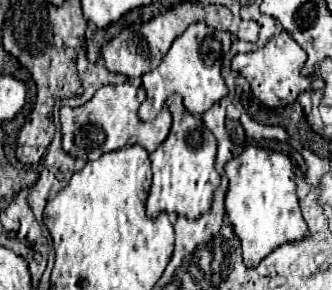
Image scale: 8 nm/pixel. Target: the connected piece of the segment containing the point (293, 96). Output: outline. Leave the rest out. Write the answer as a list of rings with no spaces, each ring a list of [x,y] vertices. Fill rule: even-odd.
[[[285,30],[277,36],[273,36],[261,50],[249,52],[249,54],[237,54],[235,58],[235,70],[249,82],[251,92],[257,100],[261,100],[267,108],[283,108],[297,100],[297,96],[309,88],[311,76],[301,76],[301,68],[307,60],[305,50],[293,42]]]

